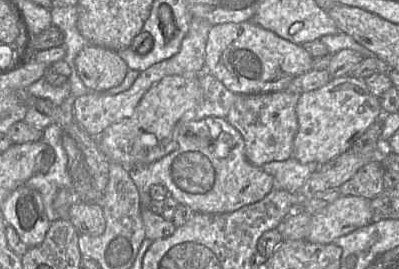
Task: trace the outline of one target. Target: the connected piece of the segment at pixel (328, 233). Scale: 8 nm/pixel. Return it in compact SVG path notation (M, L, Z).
M339 196L334 202L311 216L305 240L329 244L373 221L371 200L356 196Z

